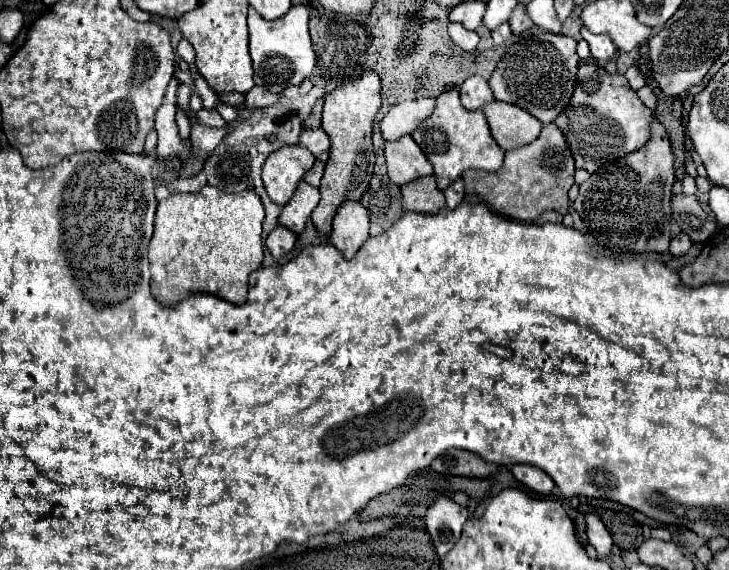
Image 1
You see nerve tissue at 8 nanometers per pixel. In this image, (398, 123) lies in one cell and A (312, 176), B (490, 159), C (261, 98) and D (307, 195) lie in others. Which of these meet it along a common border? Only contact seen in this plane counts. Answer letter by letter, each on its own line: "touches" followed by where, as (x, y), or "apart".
A: apart
B: touches (425, 117)
C: apart
D: apart

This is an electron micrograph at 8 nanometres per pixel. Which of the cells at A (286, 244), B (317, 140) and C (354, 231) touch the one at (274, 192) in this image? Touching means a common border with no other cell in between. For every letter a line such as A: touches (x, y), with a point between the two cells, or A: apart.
A: apart
B: touches (307, 149)
C: apart

